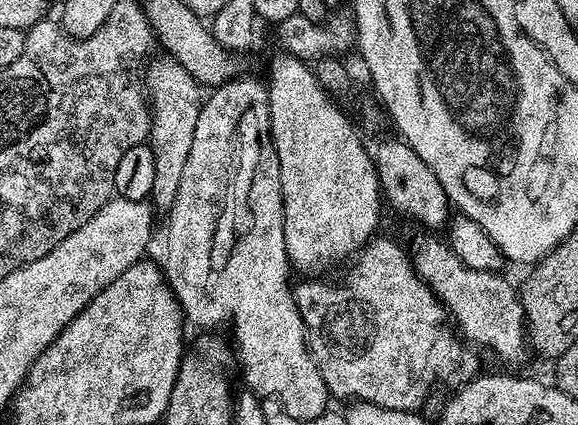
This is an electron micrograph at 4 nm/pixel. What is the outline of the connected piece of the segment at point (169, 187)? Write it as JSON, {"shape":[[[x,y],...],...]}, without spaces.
{"shape":[[[161,55],[158,61],[152,61],[148,62],[143,75],[147,100],[153,114],[147,142],[153,148],[155,155],[155,187],[151,194],[151,204],[154,210],[167,211],[175,203],[175,195],[179,195],[179,179],[183,179],[183,166],[187,163],[187,154],[191,152],[191,139],[195,139],[195,123],[199,120],[199,111],[203,104],[203,89],[173,57]]]}

